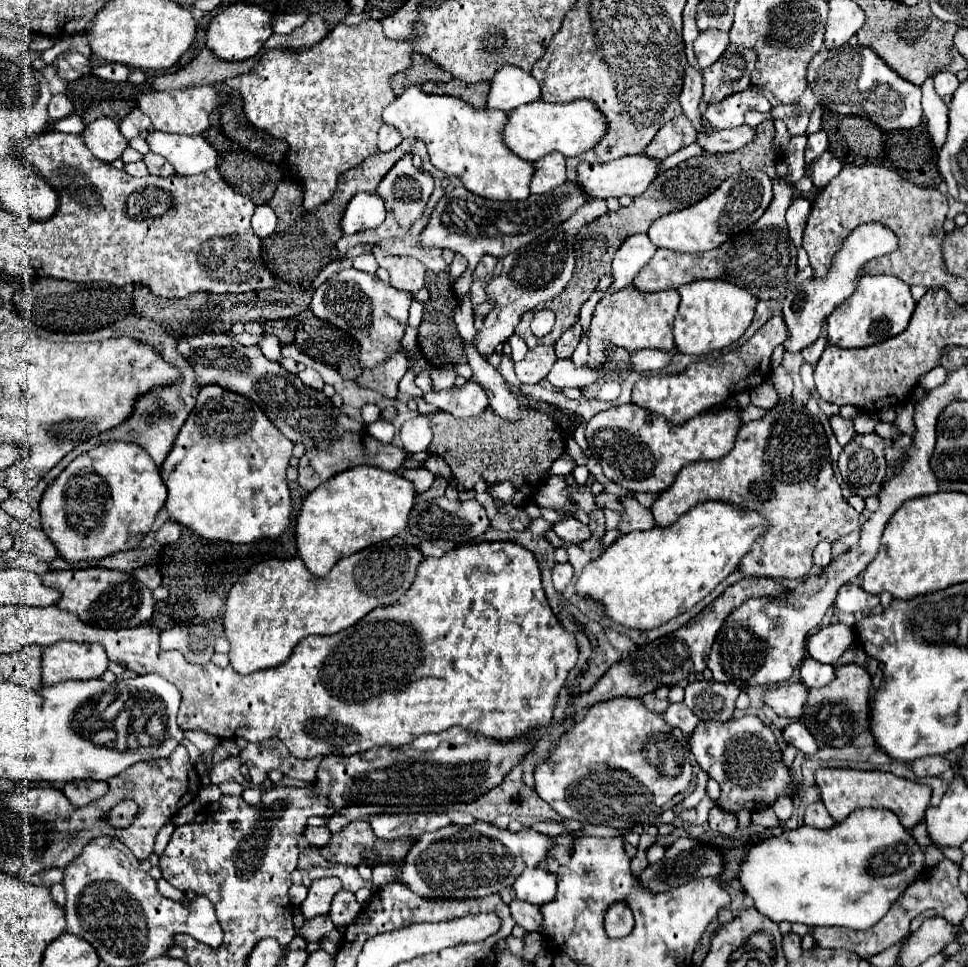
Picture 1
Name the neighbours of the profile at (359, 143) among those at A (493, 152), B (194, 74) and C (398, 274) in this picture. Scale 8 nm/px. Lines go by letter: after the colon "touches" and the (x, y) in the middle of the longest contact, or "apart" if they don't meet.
A: touches (384, 108)
B: touches (244, 72)
C: apart

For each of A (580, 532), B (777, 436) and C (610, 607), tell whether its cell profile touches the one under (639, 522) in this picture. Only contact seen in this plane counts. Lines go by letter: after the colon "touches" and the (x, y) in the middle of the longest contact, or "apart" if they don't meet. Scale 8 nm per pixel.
A: apart
B: touches (652, 516)
C: touches (637, 530)

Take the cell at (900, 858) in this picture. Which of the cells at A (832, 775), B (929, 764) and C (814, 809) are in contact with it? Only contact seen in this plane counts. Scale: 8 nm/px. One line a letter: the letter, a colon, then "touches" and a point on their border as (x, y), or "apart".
A: touches (879, 807)
B: apart
C: touches (819, 828)

